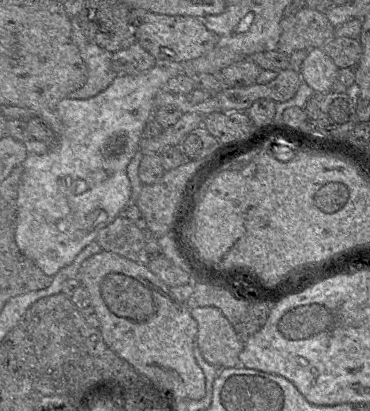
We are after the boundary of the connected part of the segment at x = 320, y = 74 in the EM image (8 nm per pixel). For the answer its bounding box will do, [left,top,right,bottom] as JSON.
[301,48,339,93]

